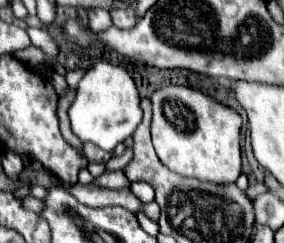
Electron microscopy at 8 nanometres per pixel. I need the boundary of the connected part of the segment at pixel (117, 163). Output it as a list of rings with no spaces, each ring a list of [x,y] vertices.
[[[127,149],[121,157],[111,157],[111,159],[107,161],[107,171],[123,169],[123,167],[127,167],[127,163],[131,163],[131,159],[133,159],[133,149]]]

